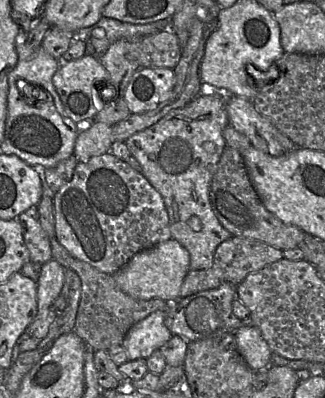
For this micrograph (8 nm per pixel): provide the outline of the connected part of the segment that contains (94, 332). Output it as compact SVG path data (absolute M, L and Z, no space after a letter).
M56 236L50 238L52 259L64 268L75 271L81 279L81 299L76 316L74 332L94 351L109 351L122 345L133 325L158 310L166 310L171 302L153 298L138 300L124 293L117 285L113 275L106 274L72 255L59 243Z

